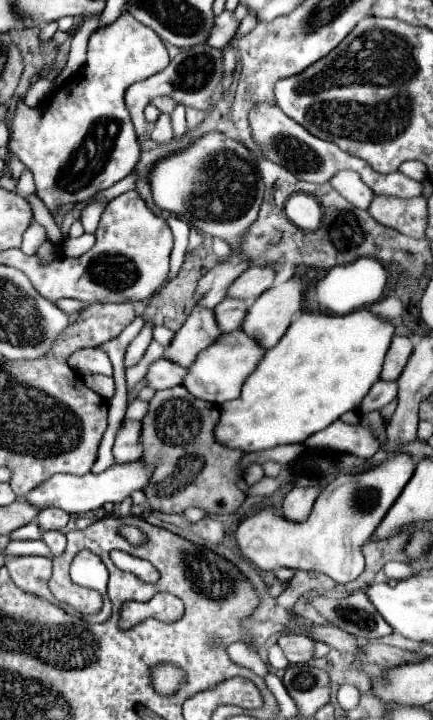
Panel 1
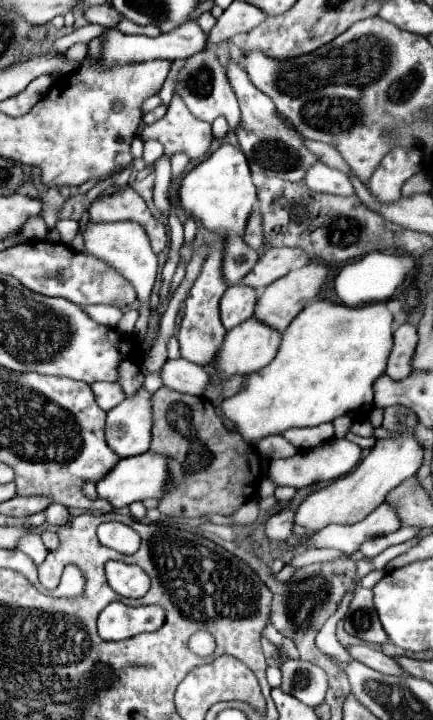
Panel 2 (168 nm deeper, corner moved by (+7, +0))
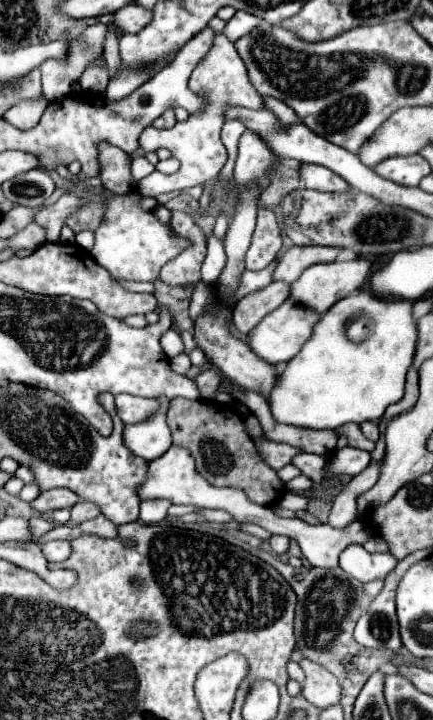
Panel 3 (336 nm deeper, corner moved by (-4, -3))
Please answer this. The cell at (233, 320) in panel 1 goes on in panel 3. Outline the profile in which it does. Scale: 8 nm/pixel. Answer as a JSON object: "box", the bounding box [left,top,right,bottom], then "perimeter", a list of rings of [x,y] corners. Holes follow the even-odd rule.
{"box":[233,281,289,333],"perimeter":[[[273,281],[263,291],[255,291],[237,301],[233,323],[239,333],[249,333],[269,311],[277,309],[289,297],[289,285]]]}

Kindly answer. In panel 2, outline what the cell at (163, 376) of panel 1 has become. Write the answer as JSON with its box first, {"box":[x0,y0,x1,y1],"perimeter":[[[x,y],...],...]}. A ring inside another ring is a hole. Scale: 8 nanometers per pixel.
{"box":[162,358,210,396],"perimeter":[[[184,358],[166,360],[166,364],[162,366],[162,380],[164,380],[164,386],[192,396],[204,396],[204,388],[210,382],[202,366],[192,364]]]}

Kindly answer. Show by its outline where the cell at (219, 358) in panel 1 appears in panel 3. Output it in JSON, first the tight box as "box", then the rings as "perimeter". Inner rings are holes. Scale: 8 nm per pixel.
{"box":[247,299,319,365],"perimeter":[[[287,299],[281,307],[277,307],[275,311],[267,313],[247,335],[247,345],[251,347],[251,351],[261,357],[263,361],[267,361],[269,365],[277,365],[277,363],[285,363],[289,359],[293,359],[299,349],[303,347],[303,343],[309,339],[311,335],[311,327],[319,321],[319,313],[311,313],[311,309],[295,305],[295,301]]]}

